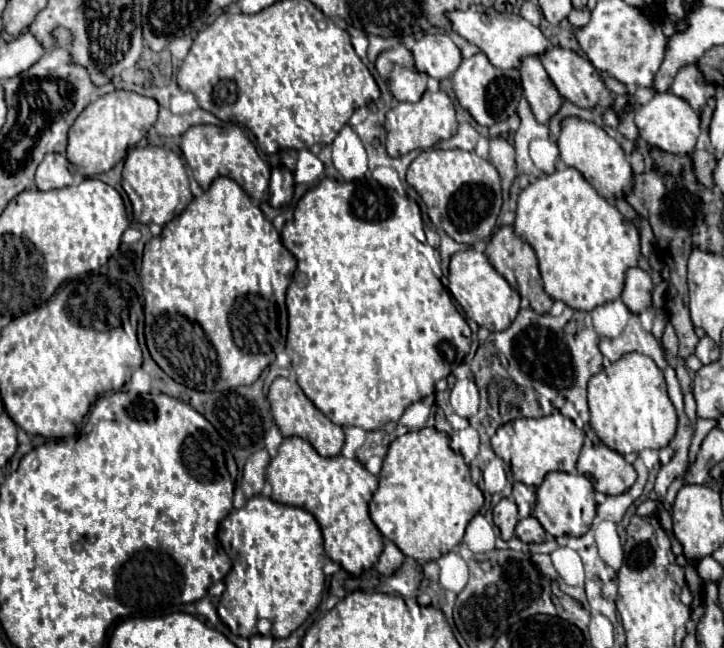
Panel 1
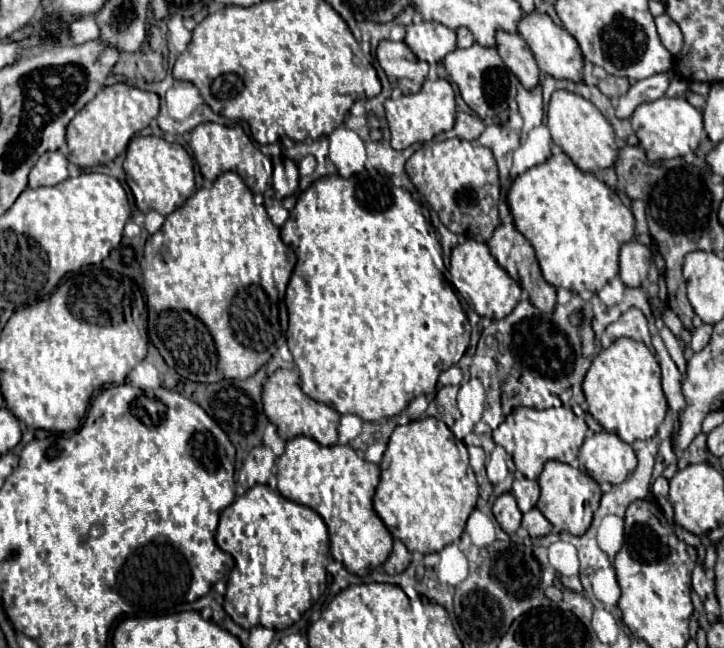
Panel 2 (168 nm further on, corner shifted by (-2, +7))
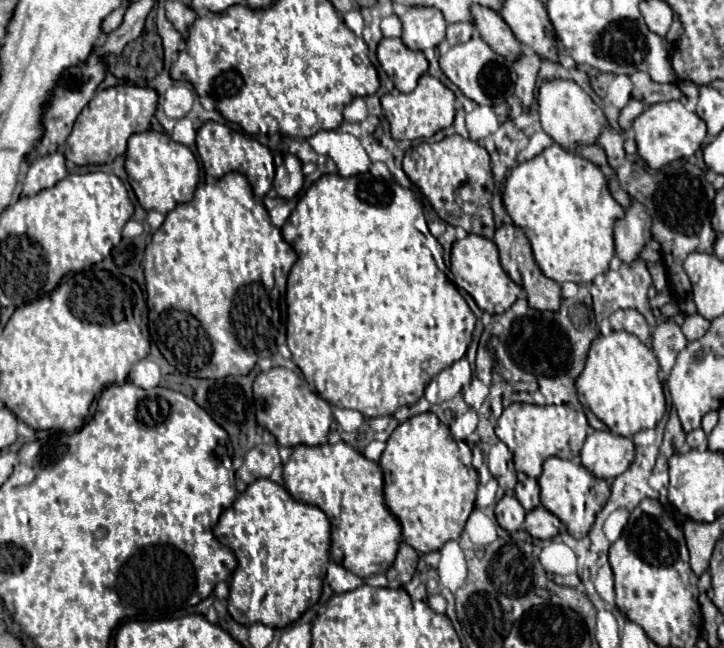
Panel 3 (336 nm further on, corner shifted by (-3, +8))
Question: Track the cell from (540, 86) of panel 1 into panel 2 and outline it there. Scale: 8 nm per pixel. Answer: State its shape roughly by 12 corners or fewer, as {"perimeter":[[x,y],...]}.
{"perimeter":[[497,29],[495,49],[523,87],[539,83],[519,33]]}

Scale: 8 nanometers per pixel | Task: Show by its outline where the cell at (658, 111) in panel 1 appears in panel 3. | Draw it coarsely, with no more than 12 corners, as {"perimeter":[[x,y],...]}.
{"perimeter":[[680,100],[634,120],[638,154],[658,170],[690,158],[706,124]]}

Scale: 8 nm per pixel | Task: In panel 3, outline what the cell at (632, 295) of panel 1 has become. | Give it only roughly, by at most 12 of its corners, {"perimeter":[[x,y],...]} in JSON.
{"perimeter":[[640,202],[614,228],[616,256],[630,264],[650,242],[652,220]]}

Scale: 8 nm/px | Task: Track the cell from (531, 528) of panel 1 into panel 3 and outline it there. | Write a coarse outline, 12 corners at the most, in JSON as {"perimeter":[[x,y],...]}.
{"perimeter":[[538,506],[526,514],[524,528],[534,538],[560,534],[562,522]]}

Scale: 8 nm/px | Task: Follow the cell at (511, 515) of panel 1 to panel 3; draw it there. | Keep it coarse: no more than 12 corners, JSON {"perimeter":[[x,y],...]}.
{"perimeter":[[512,494],[496,504],[496,520],[508,532],[524,524],[522,504]]}

